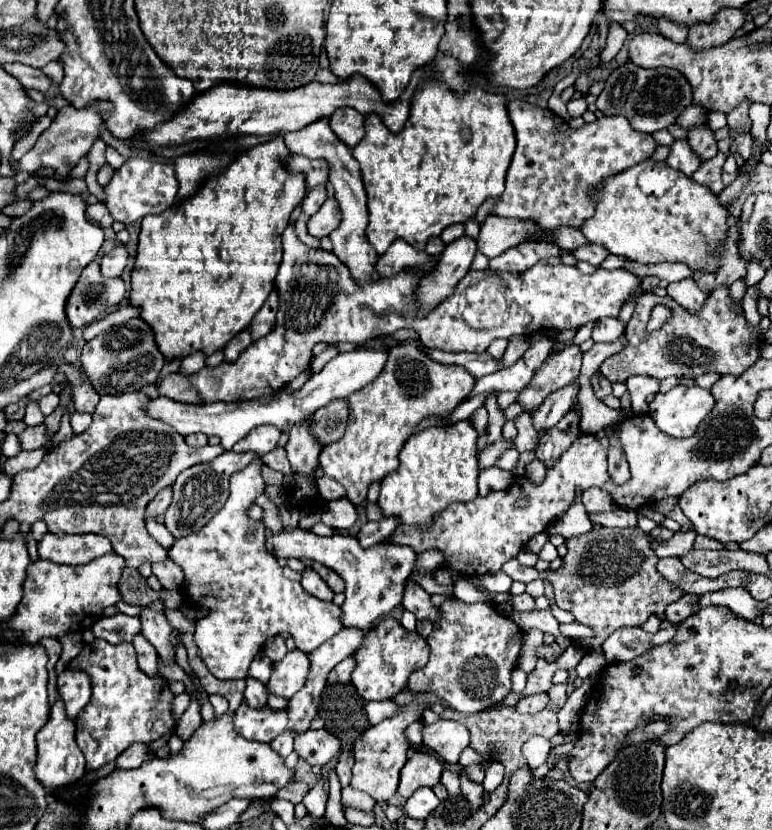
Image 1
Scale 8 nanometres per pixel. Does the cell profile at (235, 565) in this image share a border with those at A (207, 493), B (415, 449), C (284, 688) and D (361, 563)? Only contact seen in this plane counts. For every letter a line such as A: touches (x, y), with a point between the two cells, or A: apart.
A: touches (223, 504)
B: apart
C: touches (302, 650)
D: touches (267, 550)

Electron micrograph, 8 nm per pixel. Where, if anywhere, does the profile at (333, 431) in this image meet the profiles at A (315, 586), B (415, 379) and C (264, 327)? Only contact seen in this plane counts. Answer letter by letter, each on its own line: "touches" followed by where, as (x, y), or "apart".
A: apart
B: touches (345, 426)
C: apart

